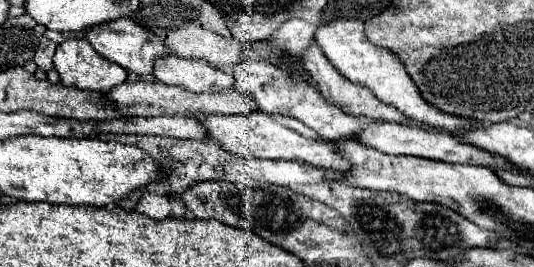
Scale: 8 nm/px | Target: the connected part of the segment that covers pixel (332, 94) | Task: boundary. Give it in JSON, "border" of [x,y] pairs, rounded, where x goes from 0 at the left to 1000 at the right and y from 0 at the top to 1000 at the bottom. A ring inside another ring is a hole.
{"border":[[[584,169],[573,199],[569,199],[569,213],[566,213],[566,236],[569,236],[569,258],[584,281],[584,296],[596,311],[596,341],[618,378],[618,386],[629,386],[640,416],[652,416],[652,423],[659,423],[659,431],[693,431],[693,438],[700,438],[700,446],[715,446],[715,453],[764,453],[749,416],[742,416],[738,401],[727,401],[727,393],[719,393],[719,386],[712,386],[689,333],[682,333],[682,326],[674,326],[674,318],[663,318],[663,311],[655,311],[652,296],[644,296],[618,236],[614,236],[614,221],[607,213],[607,199],[592,176],[592,169]]]}

